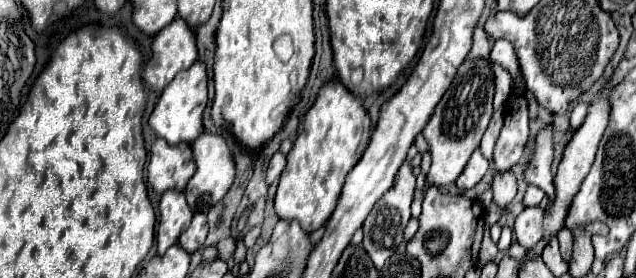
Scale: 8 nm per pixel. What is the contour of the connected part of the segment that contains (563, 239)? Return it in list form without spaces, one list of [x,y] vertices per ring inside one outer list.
[[[563,229],[561,235],[557,235],[559,239],[559,247],[561,247],[561,255],[565,261],[569,261],[571,251],[573,251],[573,233],[569,229]]]

